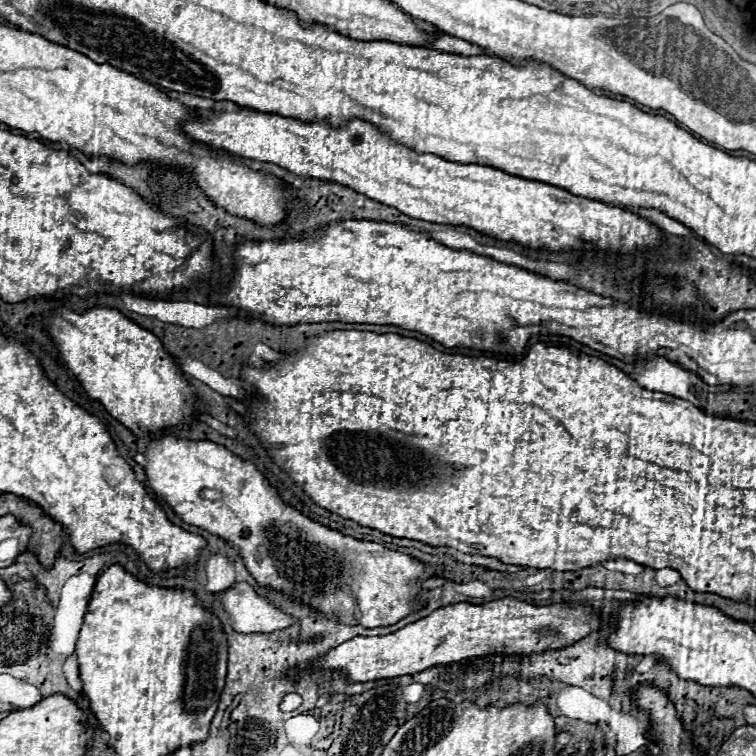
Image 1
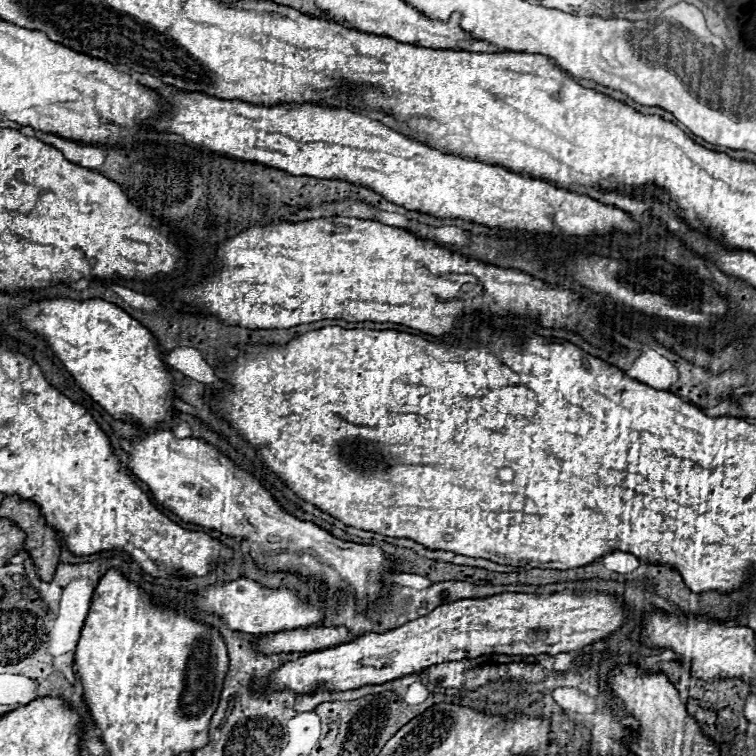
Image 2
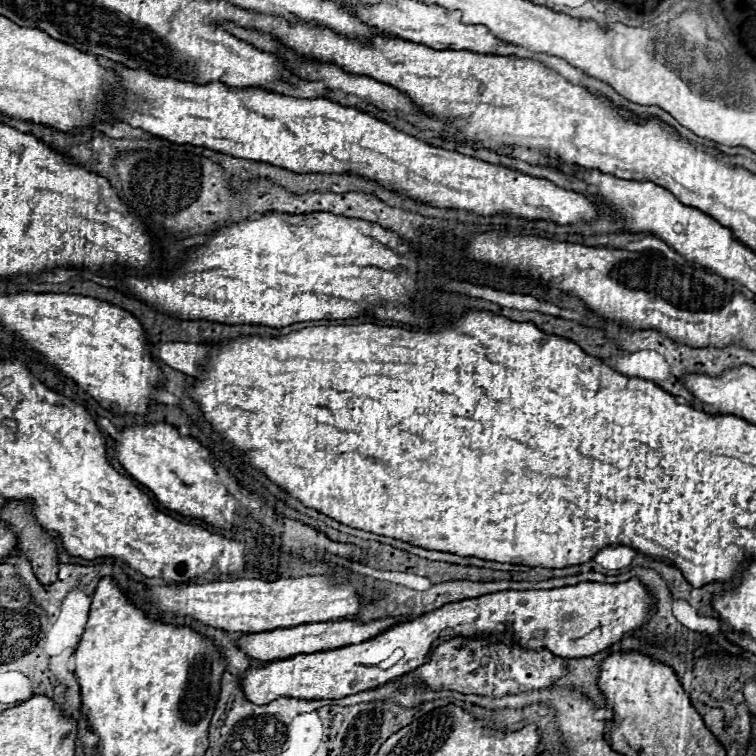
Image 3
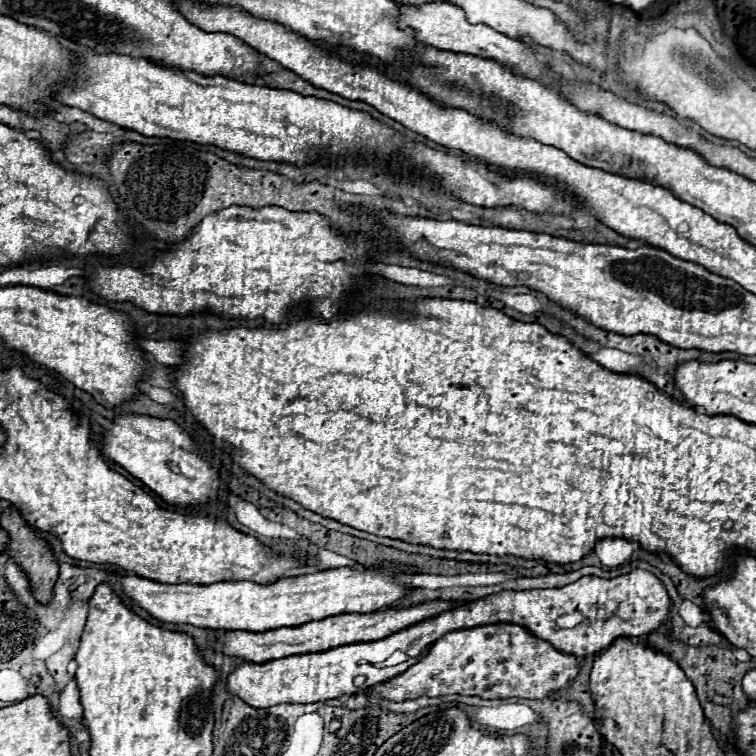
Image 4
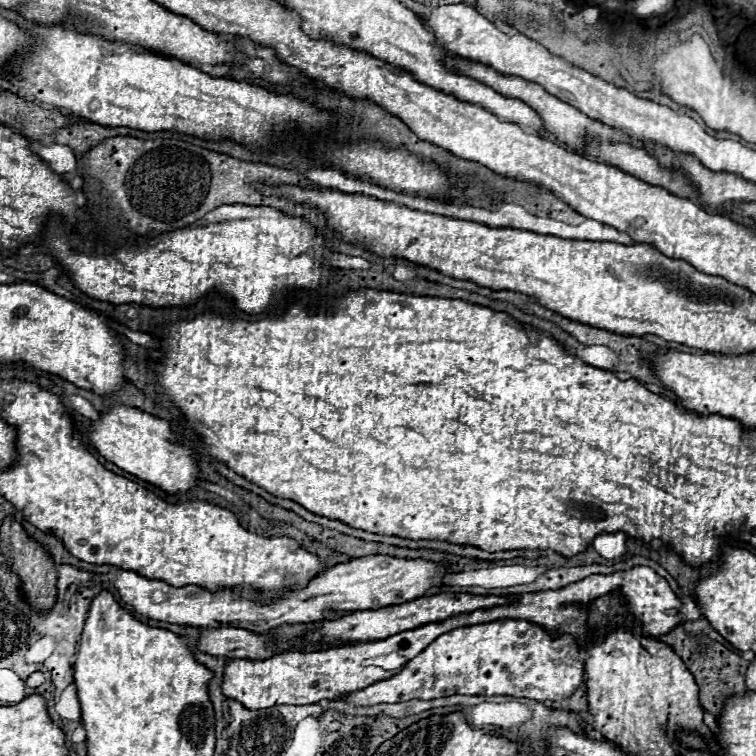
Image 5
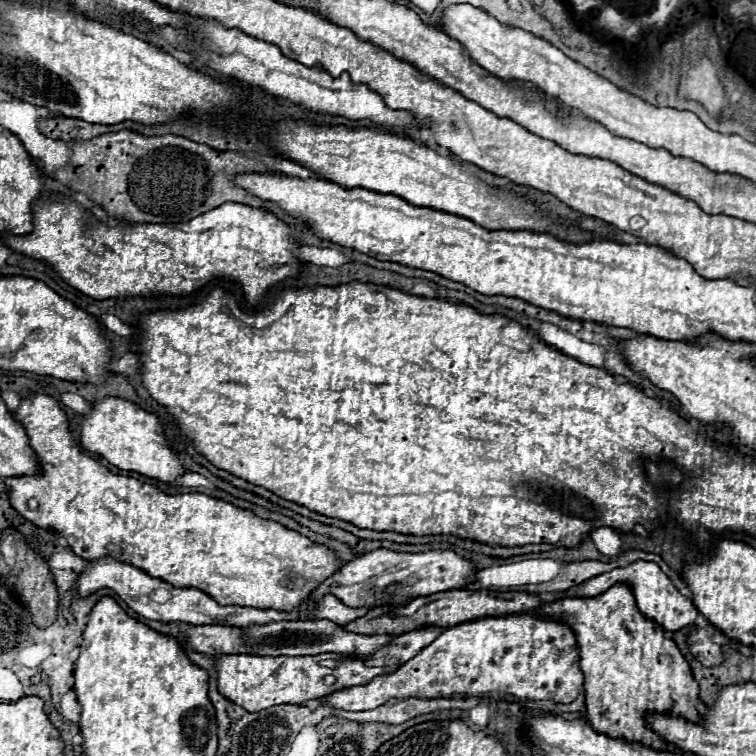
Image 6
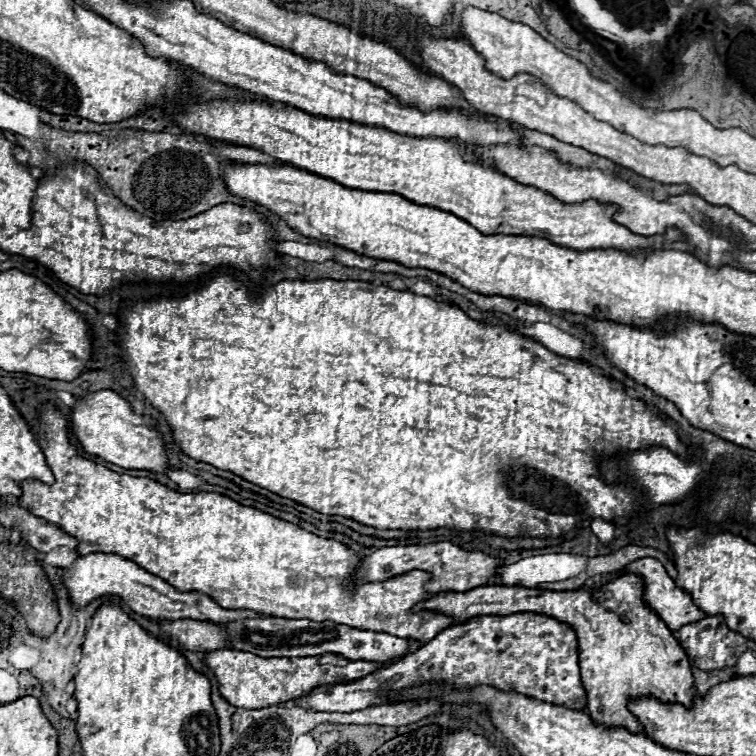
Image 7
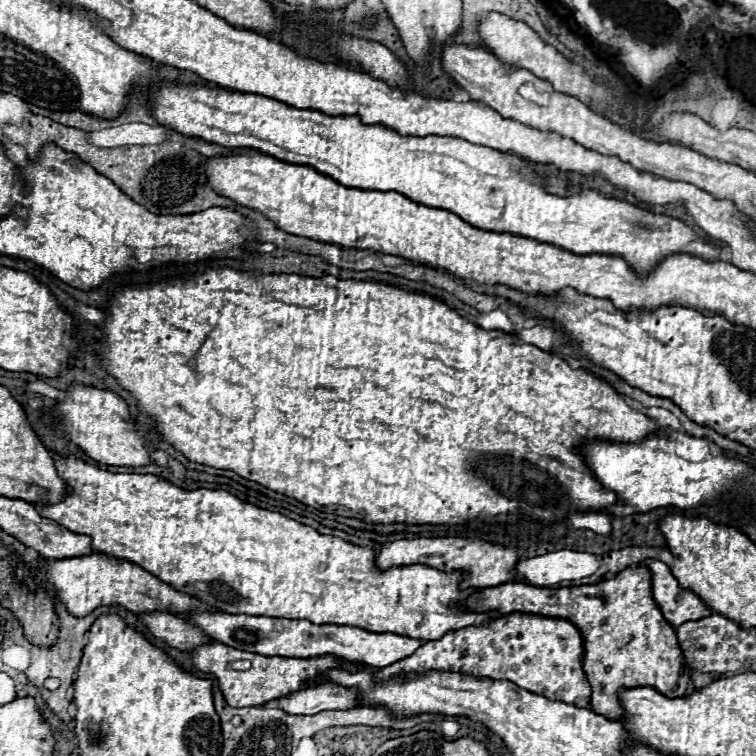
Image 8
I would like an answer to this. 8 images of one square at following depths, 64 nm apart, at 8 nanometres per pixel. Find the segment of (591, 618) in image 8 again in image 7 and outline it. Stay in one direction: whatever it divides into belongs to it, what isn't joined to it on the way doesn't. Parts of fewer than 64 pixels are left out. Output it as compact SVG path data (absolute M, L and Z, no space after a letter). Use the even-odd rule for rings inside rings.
M624 574L610 584L602 586L598 592L592 590L564 590L564 592L552 592L552 590L536 590L536 588L522 588L522 586L482 586L472 588L470 592L440 592L432 596L430 600L424 600L422 604L416 604L410 612L420 610L432 610L444 616L450 616L454 622L466 622L474 616L510 616L510 612L538 612L542 616L556 618L560 622L568 622L578 636L578 650L580 650L580 672L582 672L582 684L586 688L586 708L590 712L590 718L596 724L608 726L608 728L626 728L632 734L644 734L642 724L638 718L628 710L628 702L636 698L656 698L664 704L682 704L686 708L692 706L696 690L694 688L694 676L688 662L686 652L678 644L678 640L672 636L672 630L642 602L642 580L636 574Z

